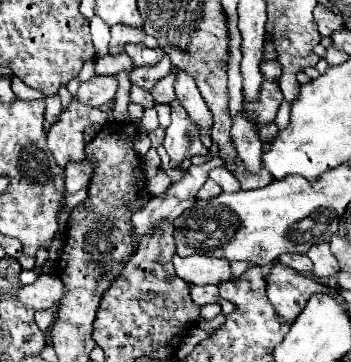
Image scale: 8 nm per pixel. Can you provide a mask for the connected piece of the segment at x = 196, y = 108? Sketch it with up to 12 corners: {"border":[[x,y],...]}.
{"border":[[187,72],[177,76],[175,94],[189,118],[211,128],[213,118],[195,80]]}

